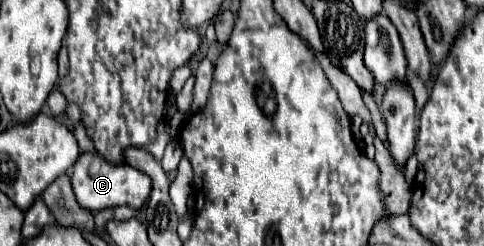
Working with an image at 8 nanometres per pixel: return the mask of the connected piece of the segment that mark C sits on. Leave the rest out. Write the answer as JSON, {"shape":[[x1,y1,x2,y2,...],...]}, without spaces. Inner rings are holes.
{"shape":[[80,154,72,168,72,186,74,194,78,198,78,204,82,204,86,210,104,210,104,208,116,208,116,206,130,206,130,208,142,208,142,204,148,200,150,194,150,178,146,174,134,170,128,164,110,164,100,154]]}

